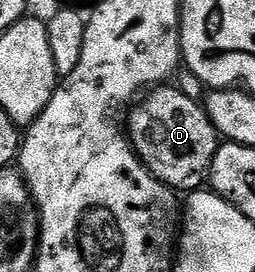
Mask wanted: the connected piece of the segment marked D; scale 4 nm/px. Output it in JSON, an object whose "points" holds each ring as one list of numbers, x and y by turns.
{"points":[[161,84,150,89,132,107,134,110,128,111,127,133,134,152,155,178,174,192,192,192,206,185,219,145,219,135,204,105,196,102,191,95,171,87]]}

